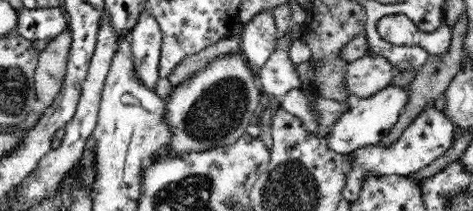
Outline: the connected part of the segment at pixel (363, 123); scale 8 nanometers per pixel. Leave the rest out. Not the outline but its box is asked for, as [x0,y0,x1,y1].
[327,86,408,154]

